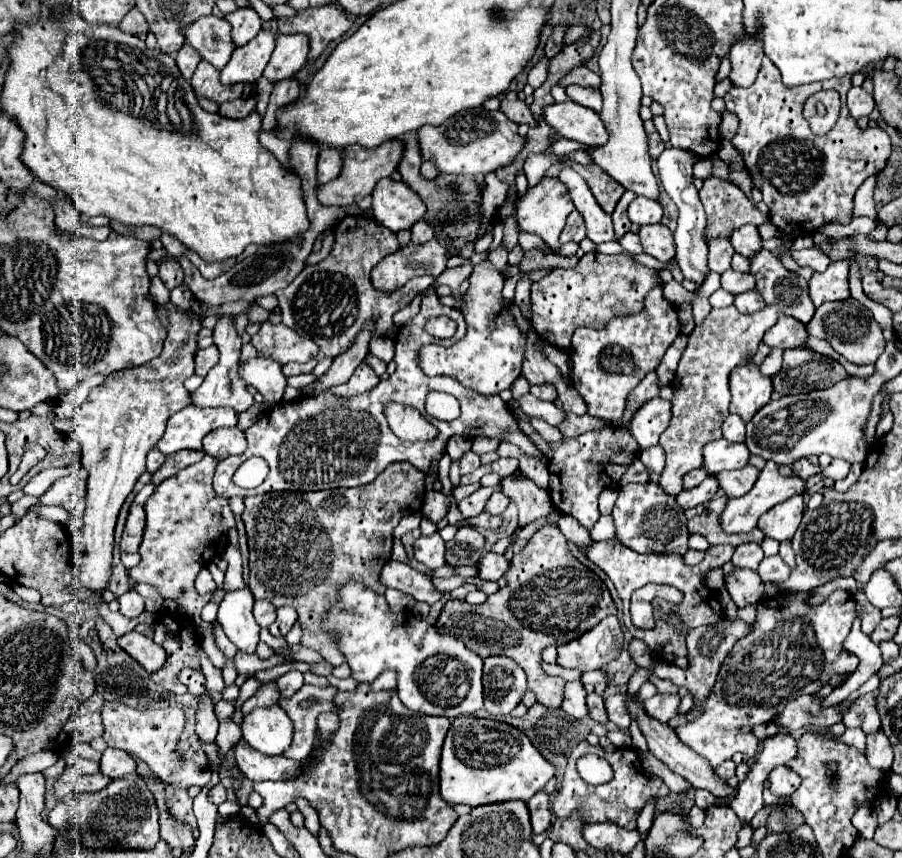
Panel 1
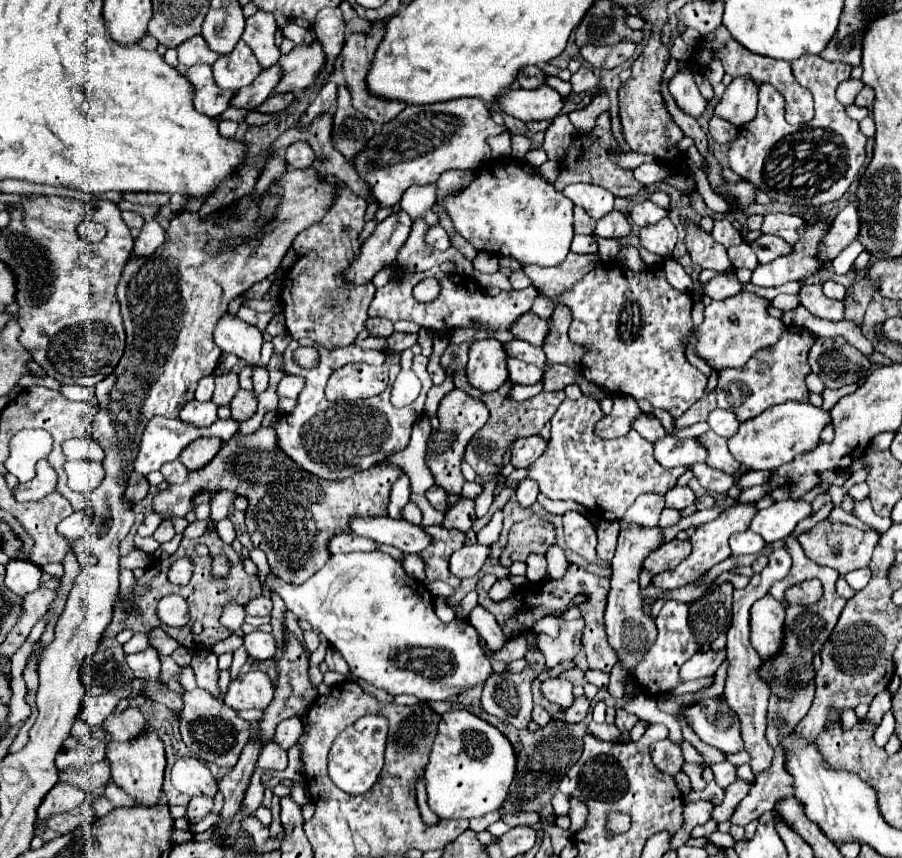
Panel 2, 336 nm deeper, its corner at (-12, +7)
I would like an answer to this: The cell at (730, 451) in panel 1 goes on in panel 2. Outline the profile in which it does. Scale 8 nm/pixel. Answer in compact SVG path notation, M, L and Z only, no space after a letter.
M668 433L654 445L654 457L662 467L692 467L694 463L706 461L706 449L698 443L698 437L678 439Z

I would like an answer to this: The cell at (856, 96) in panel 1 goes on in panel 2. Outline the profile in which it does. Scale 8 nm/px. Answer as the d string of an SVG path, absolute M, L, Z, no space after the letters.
M864 87L858 95L856 95L856 101L854 101L856 105L860 105L860 107L872 107L872 103L874 103L874 89L872 87Z

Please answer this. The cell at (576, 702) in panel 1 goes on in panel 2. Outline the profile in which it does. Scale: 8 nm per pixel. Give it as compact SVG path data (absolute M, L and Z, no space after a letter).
M562 677L556 679L548 679L542 683L542 695L546 699L550 699L552 703L568 709L574 703L574 693L572 693L574 685Z

